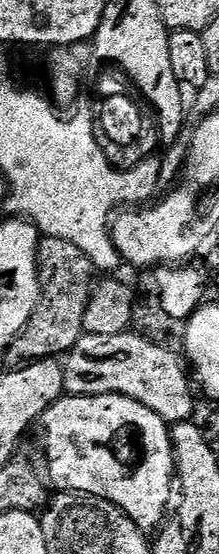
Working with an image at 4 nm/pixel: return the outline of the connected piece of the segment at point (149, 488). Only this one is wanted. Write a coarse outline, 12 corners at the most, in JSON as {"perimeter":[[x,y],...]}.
{"perimeter":[[119,394],[42,413],[49,481],[168,517],[171,427]]}

